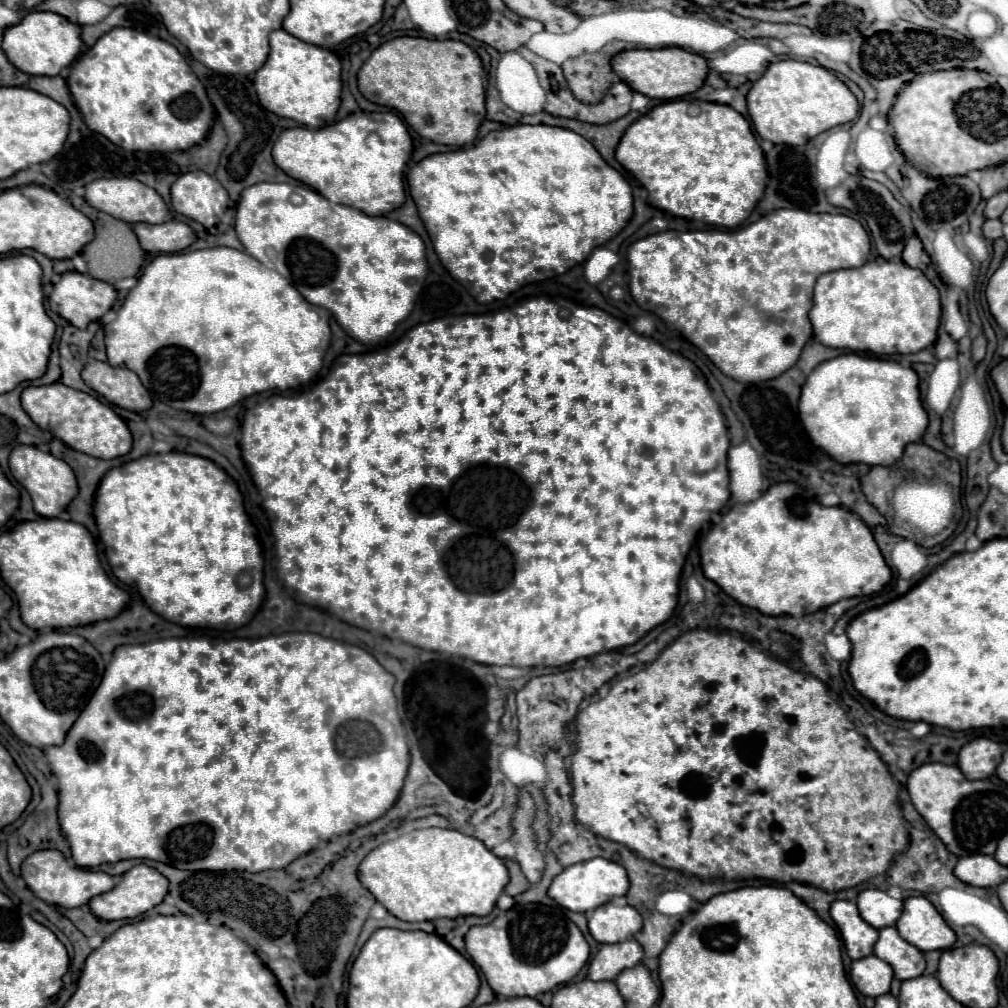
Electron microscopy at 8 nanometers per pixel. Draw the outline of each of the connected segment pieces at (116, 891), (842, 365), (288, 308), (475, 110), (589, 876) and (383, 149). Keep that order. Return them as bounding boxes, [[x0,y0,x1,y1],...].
[[89,864,169,920],[799,354,927,466],[105,246,331,414],[357,36,485,144],[549,858,629,912],[273,112,411,216]]

